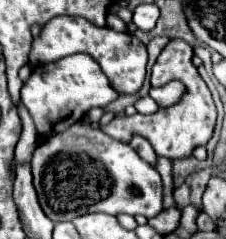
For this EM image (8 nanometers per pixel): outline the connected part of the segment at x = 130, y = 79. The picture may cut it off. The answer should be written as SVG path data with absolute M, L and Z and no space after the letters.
M57 16L51 22L47 22L47 26L41 30L39 38L33 40L29 62L33 66L37 66L37 64L61 60L63 56L71 56L77 52L85 52L101 64L105 76L109 76L117 94L121 94L121 96L137 94L139 88L143 86L145 66L147 66L145 44L129 32L119 34L111 28L99 28L99 26L89 24L85 18L77 18L77 16Z

